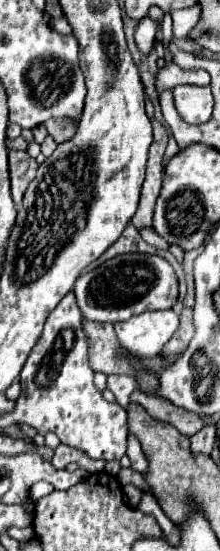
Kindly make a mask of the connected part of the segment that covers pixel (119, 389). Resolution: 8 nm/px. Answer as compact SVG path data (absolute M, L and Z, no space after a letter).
M110 375L108 376L107 388L112 391L116 401L125 410L127 409L130 401L129 396L138 387L133 377L125 375Z

